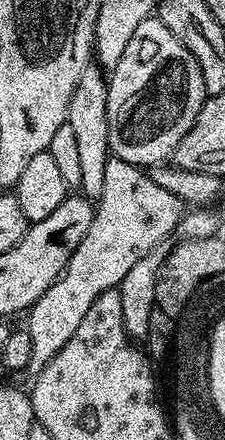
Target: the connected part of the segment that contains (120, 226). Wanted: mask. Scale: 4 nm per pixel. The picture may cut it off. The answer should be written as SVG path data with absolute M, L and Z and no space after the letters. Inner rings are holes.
M115 155L109 156L106 163L102 195L95 202L94 208L96 214L90 223L90 231L86 231L74 255L70 255L70 263L66 263L64 273L53 285L46 287L42 299L38 299L32 304L32 308L27 310L26 328L30 335L30 355L32 356L30 365L33 370L40 370L70 341L70 335L78 331L82 318L86 315L86 311L90 311L98 295L117 288L120 280L125 277L126 271L133 267L138 259L146 255L156 244L169 240L175 234L176 225L179 224L182 216L182 203L177 197L170 195L170 191L158 187L158 183L154 183L154 179L150 179L141 166L126 163Z

